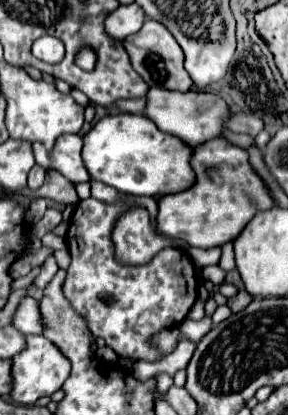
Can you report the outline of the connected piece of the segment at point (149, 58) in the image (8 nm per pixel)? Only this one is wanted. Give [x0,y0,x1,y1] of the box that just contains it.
[124,19,194,91]

